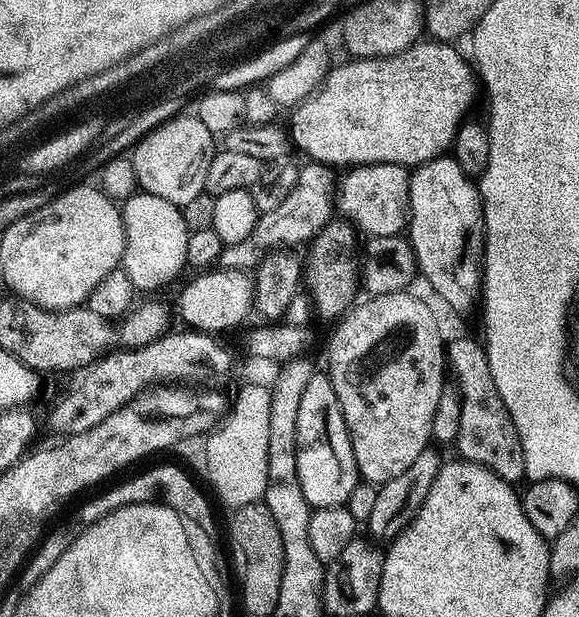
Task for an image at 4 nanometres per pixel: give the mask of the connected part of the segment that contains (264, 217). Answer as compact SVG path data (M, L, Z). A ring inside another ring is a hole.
M306 162L298 170L295 188L287 195L285 201L278 208L262 212L257 219L252 237L247 241L230 244L224 250L224 258L229 259L236 268L254 268L262 257L268 252L267 249L279 245L282 242L289 245L299 239L303 243L316 238L322 228L332 218L335 209L335 193L329 184L339 179L334 168L330 164Z

